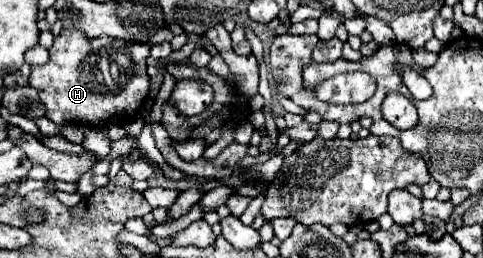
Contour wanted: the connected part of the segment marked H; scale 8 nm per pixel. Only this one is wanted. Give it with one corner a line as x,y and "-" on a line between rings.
63,28
61,34
55,38
51,50
49,50
49,56
51,56
49,62
43,64
43,66
31,66
29,86
33,86
33,88
39,92
39,100
41,100
43,106
45,106
45,116
47,116
49,120
53,120
55,124
79,122
79,124
93,126
93,124
107,122
107,120
113,118
113,116
123,116
125,110
127,110
127,116
135,116
135,114
139,114
139,112
143,110
143,100
145,100
145,96
147,96
147,92
149,92
149,78
147,78
147,58
149,58
149,52
151,52
151,44
129,44
129,42
121,42
121,40
117,40
117,38
111,38
111,72
109,72
109,76
107,76
107,74
103,74
103,72
99,70
99,66
101,66
101,64
99,64
99,58
101,58
101,56
97,56
97,54
101,54
101,52
93,52
93,48
91,48
91,40
89,40
85,34
81,34
81,30
69,30
69,28

